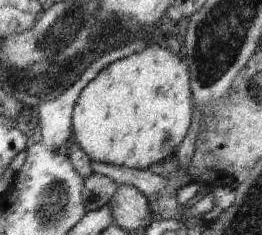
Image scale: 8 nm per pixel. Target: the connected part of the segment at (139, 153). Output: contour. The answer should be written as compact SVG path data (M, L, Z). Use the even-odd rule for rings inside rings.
M154 45L146 47L138 55L123 57L109 64L95 75L76 100L72 114L72 141L80 146L92 162L126 166L133 170L146 170L154 163L171 159L192 123L190 80L188 66L182 62L180 47L174 47L172 53Z

